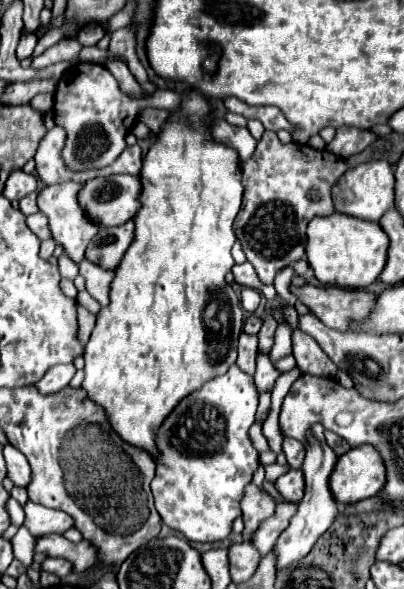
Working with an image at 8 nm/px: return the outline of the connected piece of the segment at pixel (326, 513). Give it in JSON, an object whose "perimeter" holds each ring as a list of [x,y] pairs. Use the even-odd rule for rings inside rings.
{"perimeter":[[[311,428],[306,432],[304,446],[306,458],[302,464],[302,472],[306,478],[306,492],[298,504],[296,516],[290,520],[290,526],[278,536],[278,540],[272,548],[272,552],[276,554],[276,572],[288,568],[294,562],[300,562],[312,550],[316,540],[328,530],[328,526],[334,522],[334,518],[338,514],[338,502],[334,500],[332,490],[330,490],[330,482],[328,482],[330,474],[338,462],[338,456],[334,454],[334,450],[326,442],[316,440]]]}

